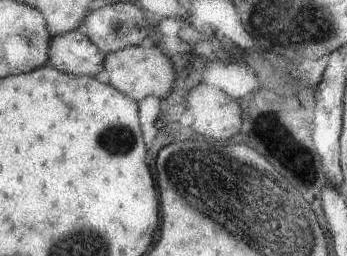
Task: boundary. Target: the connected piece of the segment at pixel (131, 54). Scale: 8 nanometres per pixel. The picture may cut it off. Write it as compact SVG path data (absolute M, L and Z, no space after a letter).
M158 45L152 48L132 46L105 54L104 65L110 84L137 102L148 96L165 100L172 93L177 78L173 61L170 56L162 52Z

